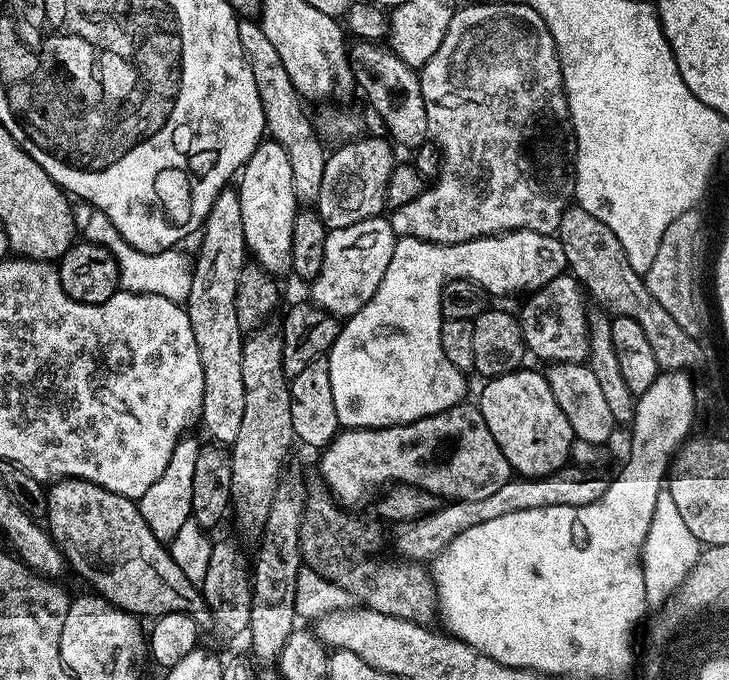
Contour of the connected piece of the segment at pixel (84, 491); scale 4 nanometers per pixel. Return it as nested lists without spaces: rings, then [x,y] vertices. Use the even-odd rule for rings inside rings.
[[[85,480],[55,481],[47,493],[47,531],[70,568],[92,587],[93,593],[137,618],[171,612],[187,612],[193,618],[209,615],[201,589],[178,570],[161,540],[150,534],[150,526],[133,501]]]

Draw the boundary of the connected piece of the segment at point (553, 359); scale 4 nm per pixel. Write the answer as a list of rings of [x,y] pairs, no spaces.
[[[571,274],[559,276],[546,282],[546,286],[531,293],[525,300],[528,301],[525,302],[524,309],[518,312],[525,349],[531,355],[533,352],[540,360],[548,360],[549,365],[585,363],[590,352],[590,304],[579,280]]]

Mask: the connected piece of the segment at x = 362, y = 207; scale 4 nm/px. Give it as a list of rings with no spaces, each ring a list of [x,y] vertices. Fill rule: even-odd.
[[[356,138],[339,145],[337,152],[329,151],[322,170],[322,186],[314,211],[320,215],[329,230],[345,228],[385,211],[384,196],[388,192],[388,179],[394,167],[393,145],[387,139],[364,140]]]

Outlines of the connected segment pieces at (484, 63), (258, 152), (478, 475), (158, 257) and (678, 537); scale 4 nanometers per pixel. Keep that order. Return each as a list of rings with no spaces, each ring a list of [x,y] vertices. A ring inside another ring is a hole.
[[[515,2],[515,4],[472,4],[469,8],[464,8],[464,6],[457,7],[456,13],[452,16],[450,26],[446,30],[446,38],[442,38],[442,46],[438,46],[437,52],[434,53],[434,58],[430,58],[430,62],[426,62],[423,68],[419,69],[419,74],[420,85],[422,86],[422,98],[426,106],[428,137],[431,143],[436,145],[441,154],[441,169],[432,184],[436,184],[433,188],[432,185],[425,187],[424,193],[418,198],[414,198],[414,202],[406,202],[406,206],[395,209],[395,211],[391,213],[392,229],[395,230],[397,237],[418,238],[426,242],[434,242],[435,244],[457,244],[458,242],[466,242],[467,240],[476,240],[479,236],[498,236],[501,232],[520,232],[524,228],[526,230],[534,230],[538,234],[553,235],[560,227],[562,214],[570,207],[574,200],[576,190],[576,135],[572,129],[572,119],[568,113],[568,95],[564,93],[564,79],[562,78],[562,70],[560,69],[560,55],[556,49],[554,38],[550,34],[550,30],[542,17],[530,6],[524,5],[521,2]]]
[[[265,139],[250,154],[250,158],[239,173],[238,191],[242,202],[242,230],[246,234],[246,246],[251,259],[280,278],[282,274],[291,273],[290,237],[294,234],[294,218],[298,211],[290,158],[277,140]]]
[[[461,402],[450,410],[415,420],[412,424],[395,424],[389,428],[345,428],[337,432],[332,441],[319,453],[320,476],[329,488],[331,499],[341,509],[356,510],[372,496],[379,484],[395,486],[410,484],[430,494],[453,500],[474,500],[494,494],[513,475],[512,467],[506,462],[506,454],[494,442],[486,418],[482,418],[475,403]]]
[[[95,210],[89,211],[89,213],[89,216],[82,220],[83,239],[87,243],[102,246],[112,255],[118,266],[118,278],[120,279],[120,288],[123,291],[137,292],[138,294],[158,294],[162,298],[170,298],[177,302],[187,301],[194,267],[191,259],[187,260],[180,253],[180,250],[167,252],[138,250],[134,246],[130,246],[130,242],[126,242],[126,238],[122,238],[122,234],[118,234],[114,222],[110,222],[110,218],[106,218],[106,214]]]
[[[661,490],[654,506],[654,518],[650,518],[650,530],[646,530],[646,542],[640,551],[640,565],[644,571],[644,585],[649,605],[656,606],[669,599],[691,568],[699,560],[702,546],[686,526],[674,498]]]

